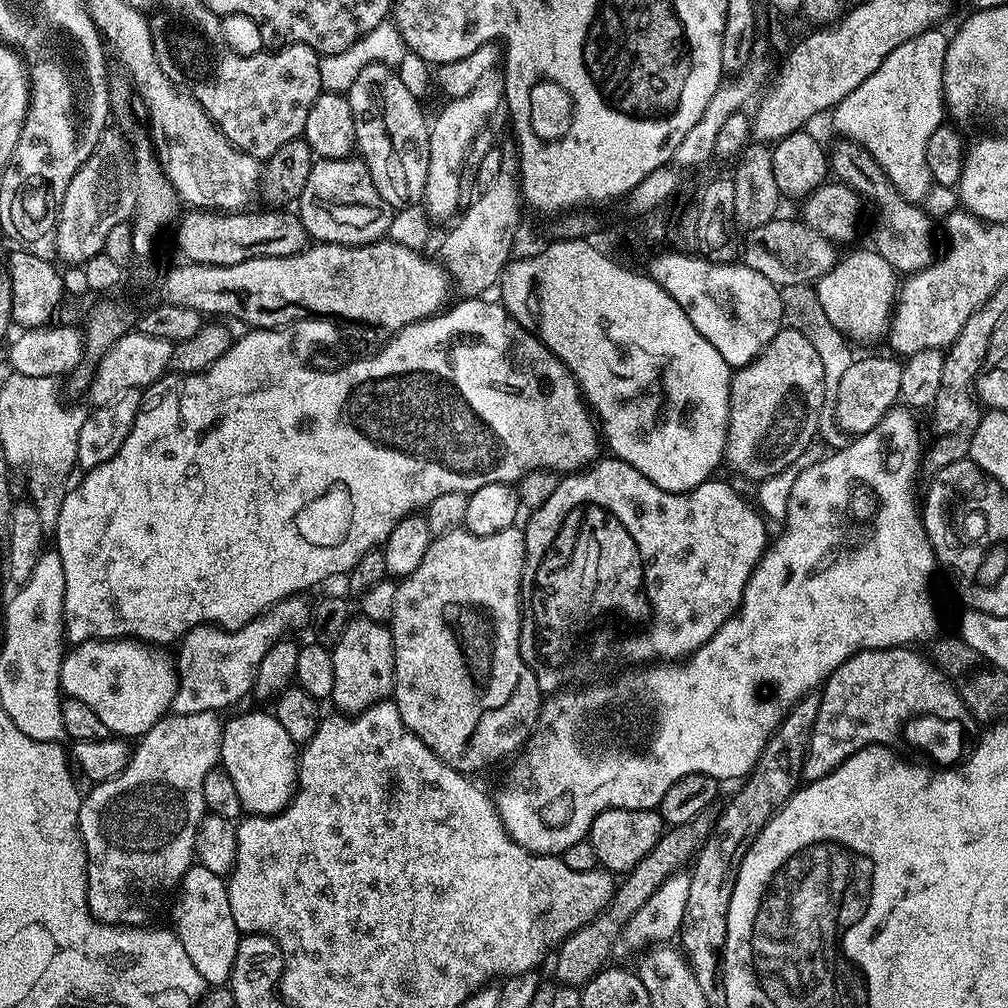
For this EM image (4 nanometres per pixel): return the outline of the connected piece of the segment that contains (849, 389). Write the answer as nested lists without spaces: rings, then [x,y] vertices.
[[[864,356],[861,360],[860,357],[853,359],[852,364],[846,366],[846,374],[842,374],[842,382],[838,382],[836,425],[848,433],[849,437],[866,434],[871,428],[878,426],[880,419],[890,409],[897,407],[902,390],[904,366],[899,359],[888,356]]]

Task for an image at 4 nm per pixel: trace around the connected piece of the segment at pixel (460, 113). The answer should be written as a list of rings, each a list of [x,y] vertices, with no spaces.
[[[483,80],[475,84],[470,93],[462,98],[449,99],[448,103],[431,121],[428,141],[430,142],[430,160],[427,162],[427,180],[422,197],[428,214],[433,218],[453,216],[459,209],[458,191],[460,168],[470,142],[487,126],[490,116],[501,107],[504,96],[503,81]]]

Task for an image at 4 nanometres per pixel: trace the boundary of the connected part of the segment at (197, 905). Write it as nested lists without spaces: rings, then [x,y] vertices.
[[[193,866],[180,880],[175,900],[176,905],[172,908],[172,920],[176,923],[174,931],[182,946],[186,946],[190,962],[198,966],[198,974],[202,974],[205,985],[227,985],[242,933],[234,926],[234,918],[230,914],[225,877],[215,876],[210,870]]]

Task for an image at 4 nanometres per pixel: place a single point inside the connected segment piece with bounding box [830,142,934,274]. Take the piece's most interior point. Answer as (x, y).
(903, 235)

